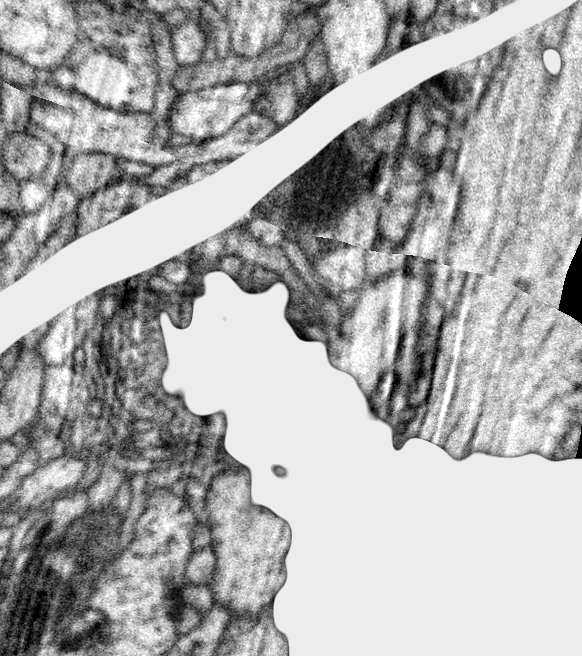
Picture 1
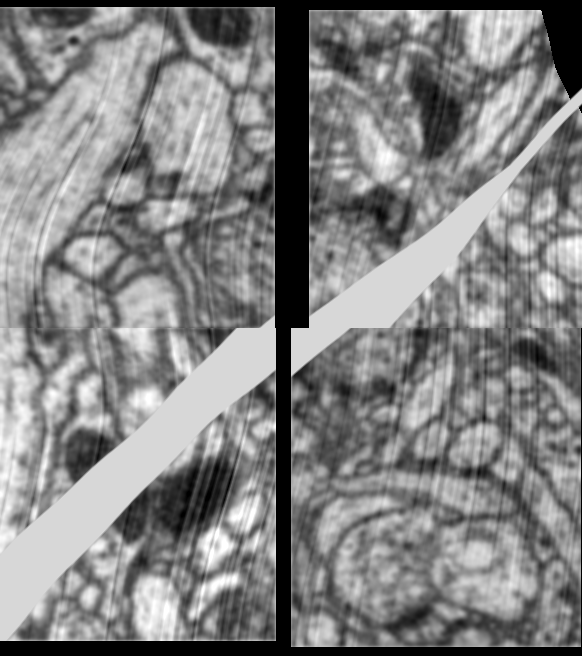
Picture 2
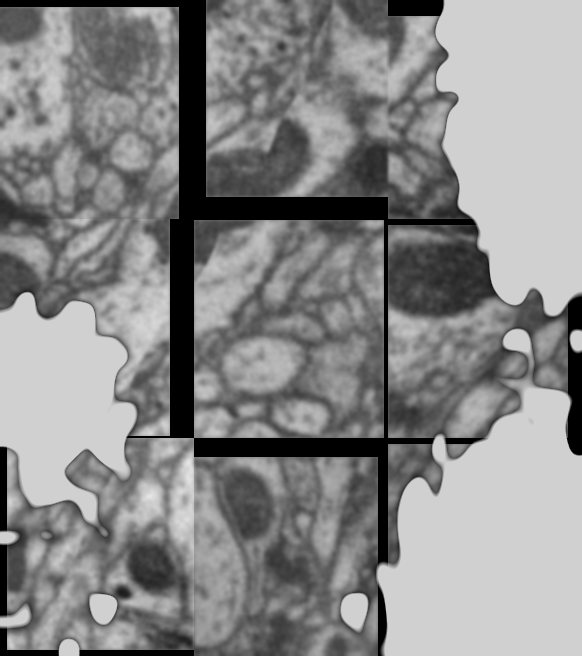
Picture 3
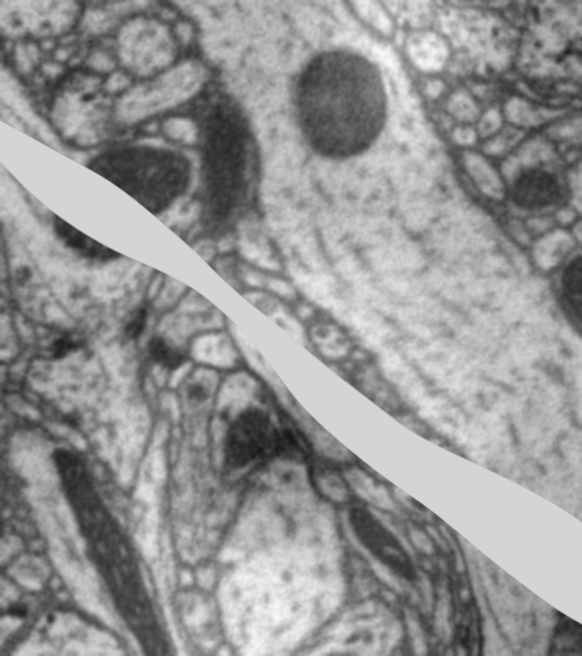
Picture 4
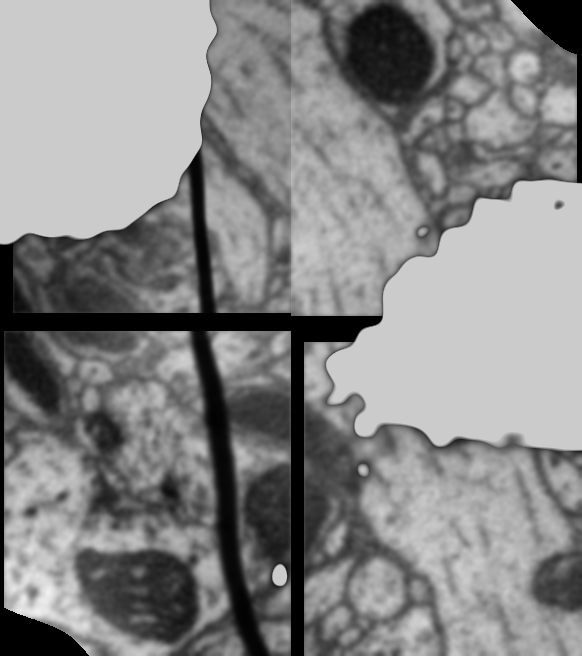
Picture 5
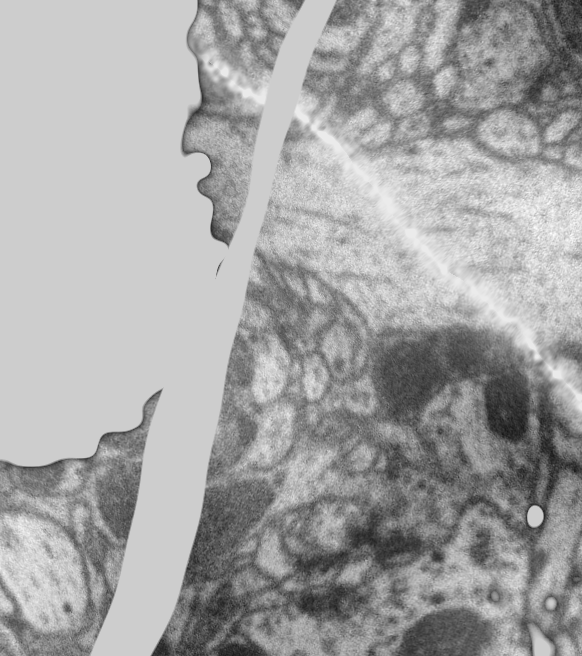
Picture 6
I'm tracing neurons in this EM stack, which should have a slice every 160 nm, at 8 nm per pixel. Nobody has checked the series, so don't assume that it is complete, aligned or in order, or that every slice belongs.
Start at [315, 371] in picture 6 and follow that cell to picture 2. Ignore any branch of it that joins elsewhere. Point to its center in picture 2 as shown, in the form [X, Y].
[89, 254]

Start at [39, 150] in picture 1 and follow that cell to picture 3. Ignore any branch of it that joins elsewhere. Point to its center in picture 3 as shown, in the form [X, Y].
[128, 153]

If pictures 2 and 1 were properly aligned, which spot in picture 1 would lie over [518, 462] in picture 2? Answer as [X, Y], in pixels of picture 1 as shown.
[6, 126]

